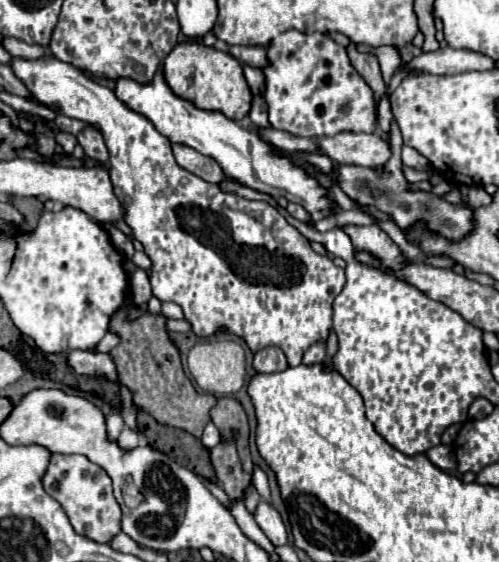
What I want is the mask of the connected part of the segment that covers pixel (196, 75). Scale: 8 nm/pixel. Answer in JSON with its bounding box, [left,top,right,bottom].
[162,41,252,121]

